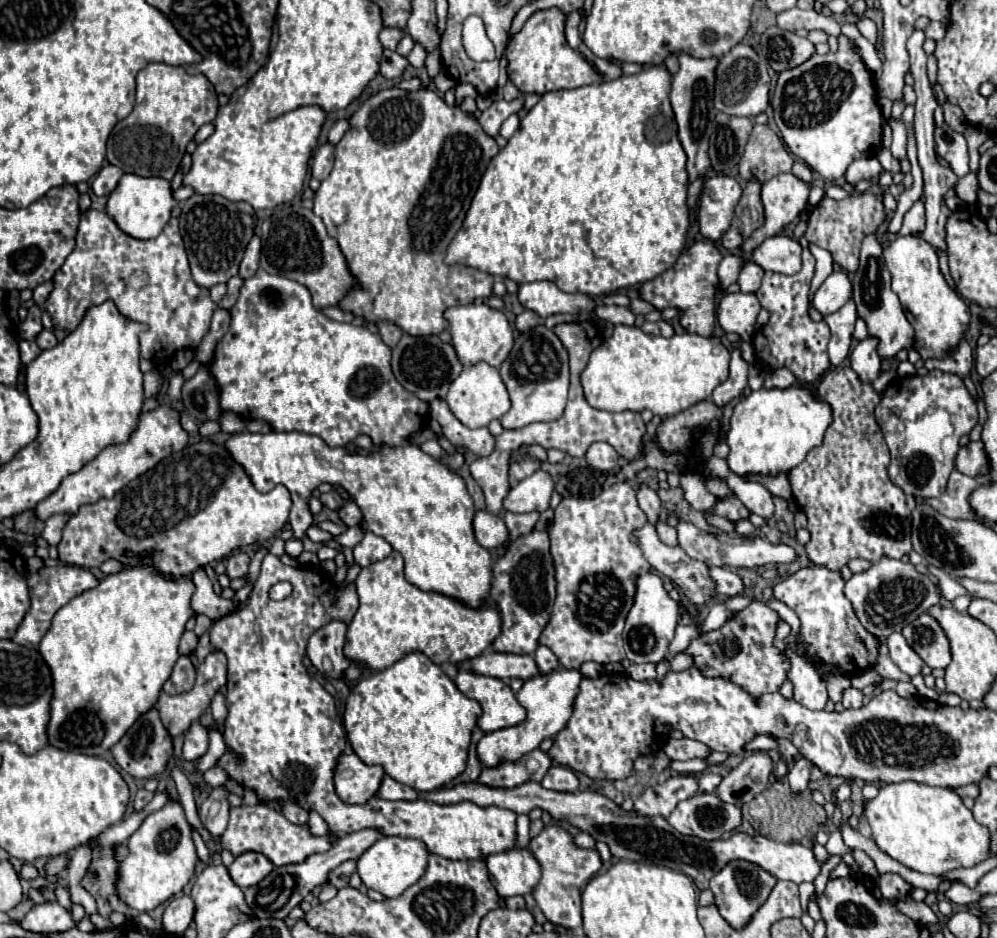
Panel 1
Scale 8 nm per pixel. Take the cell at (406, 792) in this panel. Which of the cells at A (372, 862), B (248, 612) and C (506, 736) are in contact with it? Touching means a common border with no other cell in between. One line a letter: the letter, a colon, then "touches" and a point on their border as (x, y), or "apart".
A: apart
B: touches (396, 800)
C: apart

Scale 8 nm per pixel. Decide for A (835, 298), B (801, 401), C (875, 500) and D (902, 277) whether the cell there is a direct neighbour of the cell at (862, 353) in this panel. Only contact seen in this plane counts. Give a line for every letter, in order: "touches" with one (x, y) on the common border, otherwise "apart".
A: apart
B: apart
C: touches (857, 374)
D: apart

